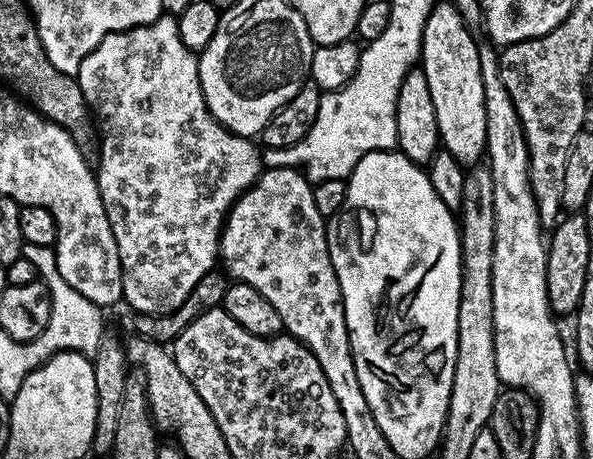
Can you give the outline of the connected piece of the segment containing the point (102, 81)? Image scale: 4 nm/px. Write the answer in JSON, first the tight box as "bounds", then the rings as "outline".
{"bounds":[76,17,264,315],"outline":[[[163,17],[143,27],[117,31],[104,37],[104,41],[100,41],[100,45],[96,45],[96,49],[92,49],[92,53],[88,53],[84,61],[80,61],[76,78],[84,93],[84,101],[90,106],[90,114],[94,116],[100,136],[102,164],[96,167],[96,178],[100,197],[104,201],[108,225],[112,225],[112,237],[116,237],[116,249],[122,266],[122,297],[125,306],[135,307],[133,310],[140,315],[172,313],[190,296],[194,286],[209,271],[215,270],[216,260],[219,258],[218,241],[222,238],[222,224],[226,221],[226,215],[234,202],[242,196],[243,191],[247,191],[264,170],[259,148],[254,148],[253,138],[233,135],[227,127],[220,125],[212,117],[200,85],[198,55],[190,51],[188,45],[184,45],[184,41],[180,41],[177,18]]]}

